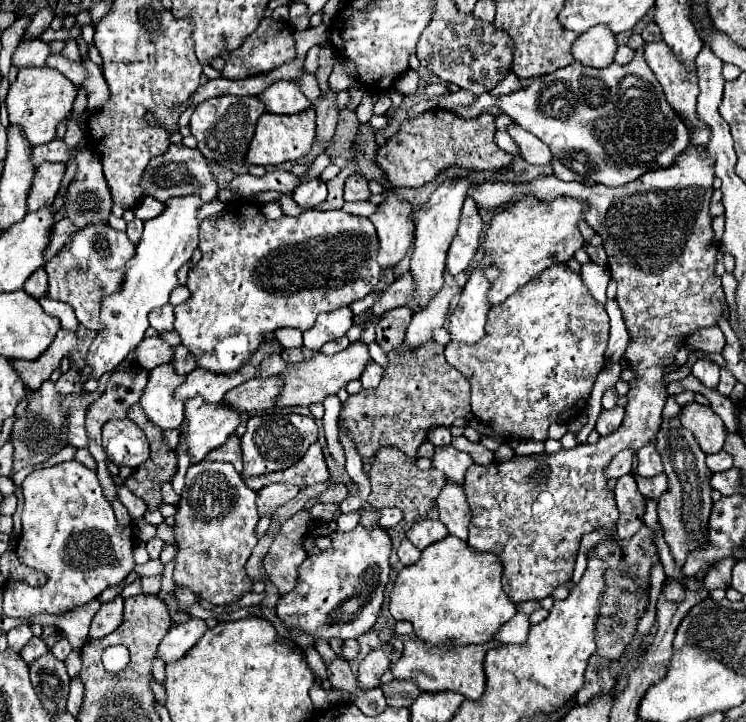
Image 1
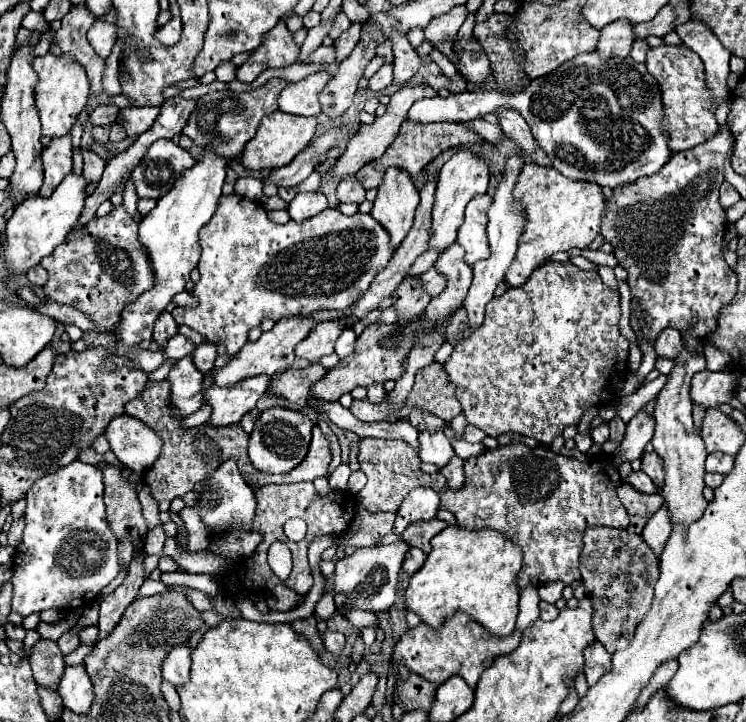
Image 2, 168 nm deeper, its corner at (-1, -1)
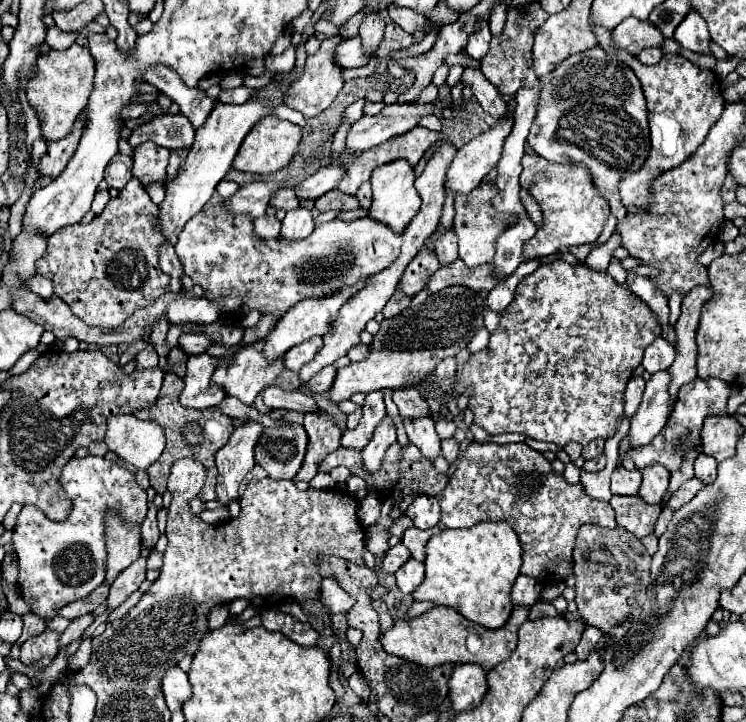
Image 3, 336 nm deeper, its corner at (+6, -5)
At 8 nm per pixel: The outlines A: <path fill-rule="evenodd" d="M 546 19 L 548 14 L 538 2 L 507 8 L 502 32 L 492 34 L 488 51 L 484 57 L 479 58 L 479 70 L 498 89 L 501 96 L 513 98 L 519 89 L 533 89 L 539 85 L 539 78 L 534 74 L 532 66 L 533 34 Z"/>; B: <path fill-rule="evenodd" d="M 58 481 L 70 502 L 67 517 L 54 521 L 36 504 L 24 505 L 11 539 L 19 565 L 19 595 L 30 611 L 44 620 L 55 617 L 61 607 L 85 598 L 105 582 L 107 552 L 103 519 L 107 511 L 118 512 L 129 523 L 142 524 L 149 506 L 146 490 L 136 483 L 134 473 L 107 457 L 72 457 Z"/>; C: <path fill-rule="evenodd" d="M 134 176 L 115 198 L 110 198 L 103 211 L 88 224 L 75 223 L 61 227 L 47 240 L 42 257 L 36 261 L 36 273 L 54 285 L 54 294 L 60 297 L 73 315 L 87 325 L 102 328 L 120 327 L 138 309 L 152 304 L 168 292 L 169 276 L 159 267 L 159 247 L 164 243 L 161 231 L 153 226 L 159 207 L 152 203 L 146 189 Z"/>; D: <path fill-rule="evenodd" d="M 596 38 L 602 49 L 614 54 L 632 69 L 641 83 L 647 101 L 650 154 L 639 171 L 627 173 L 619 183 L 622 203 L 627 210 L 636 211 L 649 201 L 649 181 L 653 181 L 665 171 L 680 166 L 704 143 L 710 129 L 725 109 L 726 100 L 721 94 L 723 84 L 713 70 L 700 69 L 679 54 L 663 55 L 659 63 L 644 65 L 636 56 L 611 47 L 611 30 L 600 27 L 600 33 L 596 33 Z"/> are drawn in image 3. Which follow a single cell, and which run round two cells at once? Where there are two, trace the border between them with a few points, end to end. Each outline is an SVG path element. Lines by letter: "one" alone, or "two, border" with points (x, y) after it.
A: one
B: one
C: one
D: one

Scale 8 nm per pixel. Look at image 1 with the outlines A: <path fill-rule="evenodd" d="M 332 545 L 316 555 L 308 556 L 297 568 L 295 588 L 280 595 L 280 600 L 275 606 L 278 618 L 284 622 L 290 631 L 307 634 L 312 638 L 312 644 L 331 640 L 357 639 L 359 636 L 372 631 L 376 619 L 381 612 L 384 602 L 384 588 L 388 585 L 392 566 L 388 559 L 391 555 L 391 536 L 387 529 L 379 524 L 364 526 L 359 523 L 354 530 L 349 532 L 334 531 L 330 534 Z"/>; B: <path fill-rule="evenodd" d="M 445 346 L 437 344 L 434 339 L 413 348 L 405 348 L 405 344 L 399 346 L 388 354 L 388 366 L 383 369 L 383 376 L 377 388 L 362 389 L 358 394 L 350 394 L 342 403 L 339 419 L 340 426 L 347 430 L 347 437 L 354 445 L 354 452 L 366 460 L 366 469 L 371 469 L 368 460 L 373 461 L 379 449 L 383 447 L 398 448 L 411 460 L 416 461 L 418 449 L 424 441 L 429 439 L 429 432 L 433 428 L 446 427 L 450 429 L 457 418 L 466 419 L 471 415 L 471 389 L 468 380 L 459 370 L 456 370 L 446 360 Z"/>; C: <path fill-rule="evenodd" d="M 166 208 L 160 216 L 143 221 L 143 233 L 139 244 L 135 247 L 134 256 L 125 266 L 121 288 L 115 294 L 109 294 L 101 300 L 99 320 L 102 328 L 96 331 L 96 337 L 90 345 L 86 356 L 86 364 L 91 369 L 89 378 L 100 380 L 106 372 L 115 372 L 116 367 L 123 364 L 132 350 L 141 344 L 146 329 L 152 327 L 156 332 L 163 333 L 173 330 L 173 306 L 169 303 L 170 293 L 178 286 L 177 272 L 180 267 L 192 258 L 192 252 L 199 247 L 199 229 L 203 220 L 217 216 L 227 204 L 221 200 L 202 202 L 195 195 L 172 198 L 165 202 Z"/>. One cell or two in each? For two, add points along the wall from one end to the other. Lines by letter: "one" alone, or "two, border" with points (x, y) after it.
A: one
B: one
C: two, border (168, 303), (155, 307), (149, 313), (149, 325)

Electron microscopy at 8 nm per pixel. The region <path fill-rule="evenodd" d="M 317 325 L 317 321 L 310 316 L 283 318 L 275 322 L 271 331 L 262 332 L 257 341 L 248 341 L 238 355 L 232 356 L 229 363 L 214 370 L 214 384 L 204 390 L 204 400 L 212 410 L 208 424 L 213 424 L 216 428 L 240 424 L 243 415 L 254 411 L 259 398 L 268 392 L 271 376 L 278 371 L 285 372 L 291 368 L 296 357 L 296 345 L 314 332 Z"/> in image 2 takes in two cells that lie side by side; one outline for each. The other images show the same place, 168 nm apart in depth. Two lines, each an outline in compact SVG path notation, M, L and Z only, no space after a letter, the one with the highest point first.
M294 316L283 318L282 320L275 322L271 331L262 332L262 335L257 341L248 341L245 346L240 349L238 355L232 356L229 363L222 368L214 370L214 385L234 385L241 380L262 376L262 374L272 376L278 371L285 372L293 365L296 357L296 355L294 355L296 345L300 341L303 341L305 337L308 337L311 332L314 332L315 326L317 325L317 321L311 319L310 316Z
M262 374L228 386L210 385L204 390L204 400L212 410L208 424L216 428L240 424L243 415L256 409L259 398L268 392L271 376Z

